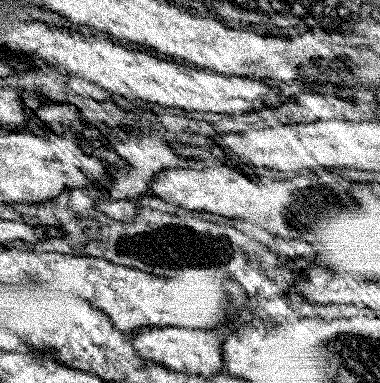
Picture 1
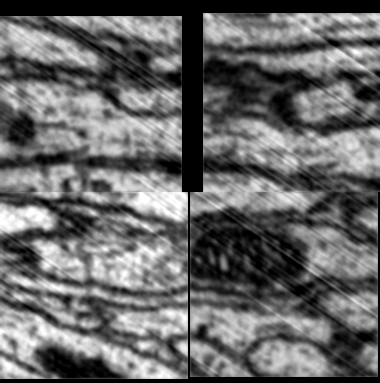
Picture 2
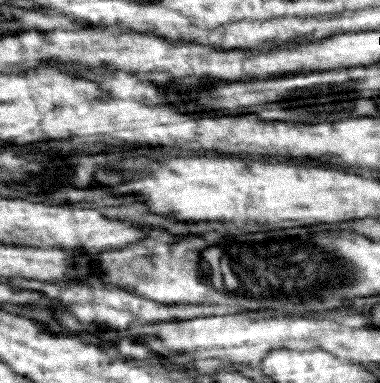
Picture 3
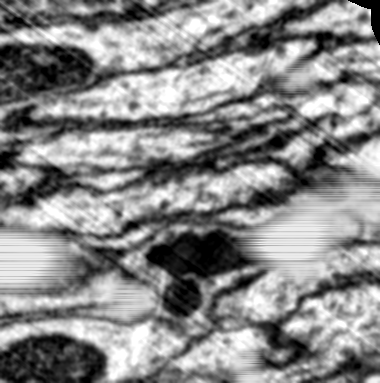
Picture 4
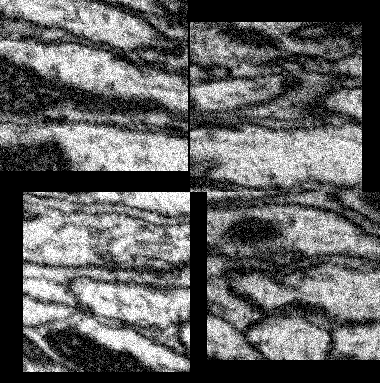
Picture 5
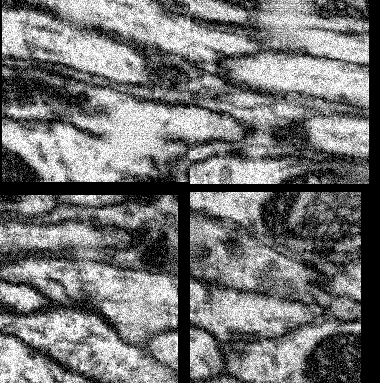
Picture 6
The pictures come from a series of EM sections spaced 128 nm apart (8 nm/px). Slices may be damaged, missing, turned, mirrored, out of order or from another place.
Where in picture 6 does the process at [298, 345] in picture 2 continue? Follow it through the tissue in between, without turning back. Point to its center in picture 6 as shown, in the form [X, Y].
[196, 354]

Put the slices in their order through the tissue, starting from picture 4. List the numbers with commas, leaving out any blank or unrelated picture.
4, 1, 6, 5, 2, 3

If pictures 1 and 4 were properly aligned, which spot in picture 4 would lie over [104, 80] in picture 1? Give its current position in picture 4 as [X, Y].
[275, 80]

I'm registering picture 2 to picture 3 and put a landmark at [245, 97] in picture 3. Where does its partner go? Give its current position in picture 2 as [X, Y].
[258, 109]

